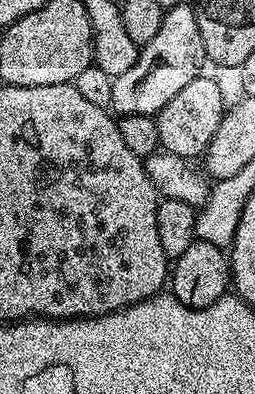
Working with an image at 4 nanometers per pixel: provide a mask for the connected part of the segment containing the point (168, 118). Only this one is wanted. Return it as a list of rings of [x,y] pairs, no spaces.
[[[199,74],[168,106],[164,106],[157,114],[159,126],[159,142],[161,151],[171,152],[180,158],[193,161],[194,156],[201,157],[212,142],[216,130],[220,130],[222,116],[228,107],[228,100],[222,97],[222,88],[207,74]]]

